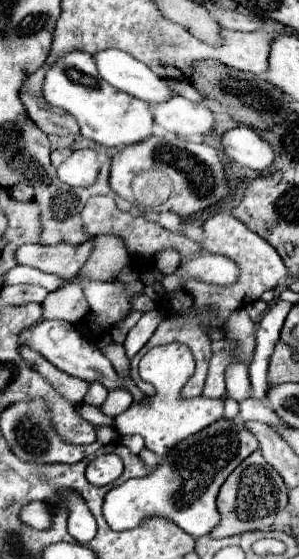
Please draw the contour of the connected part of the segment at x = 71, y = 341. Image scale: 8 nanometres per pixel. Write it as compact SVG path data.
M42 321L36 325L26 327L20 335L18 335L18 345L26 345L32 351L40 353L46 361L50 361L54 367L58 367L60 371L72 375L72 377L80 377L84 381L100 381L102 385L106 385L106 389L114 389L114 387L124 387L134 395L134 401L140 401L144 397L144 393L134 385L132 379L120 379L114 371L114 367L110 365L110 361L98 351L96 343L86 341L68 321Z

